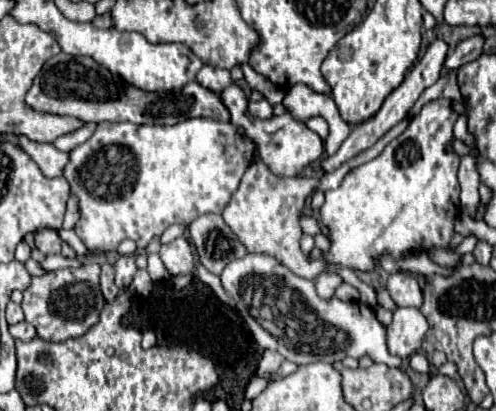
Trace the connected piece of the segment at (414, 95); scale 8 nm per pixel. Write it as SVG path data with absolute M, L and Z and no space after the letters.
M435 40L429 48L427 48L427 52L425 52L425 56L409 70L409 74L405 76L405 80L385 98L385 102L383 102L383 106L381 106L381 110L375 114L375 116L371 116L369 120L365 120L365 122L361 122L361 124L357 124L357 126L353 126L353 130L351 130L351 134L347 136L347 140L341 144L341 148L333 154L333 156L327 156L325 160L321 160L319 162L319 168L323 170L323 172L329 172L329 170L335 170L337 166L341 166L343 162L347 162L347 160L351 160L353 156L357 156L357 154L361 154L361 152L365 152L369 146L373 146L383 134L387 134L397 122L401 122L407 114L409 114L409 108L415 104L415 100L421 96L421 92L427 88L427 86L431 86L439 76L441 76L441 70L443 70L443 62L445 62L445 56L447 56L447 44L443 42L443 40Z

